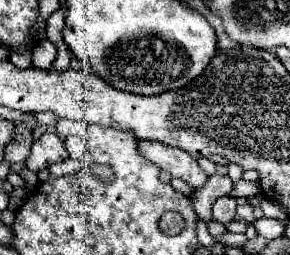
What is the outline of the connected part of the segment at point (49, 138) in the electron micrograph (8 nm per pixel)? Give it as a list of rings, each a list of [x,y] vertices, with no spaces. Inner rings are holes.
[[[44,132],[34,144],[32,144],[32,154],[26,160],[26,166],[34,172],[48,168],[54,162],[62,162],[68,158],[64,140],[52,132]]]

